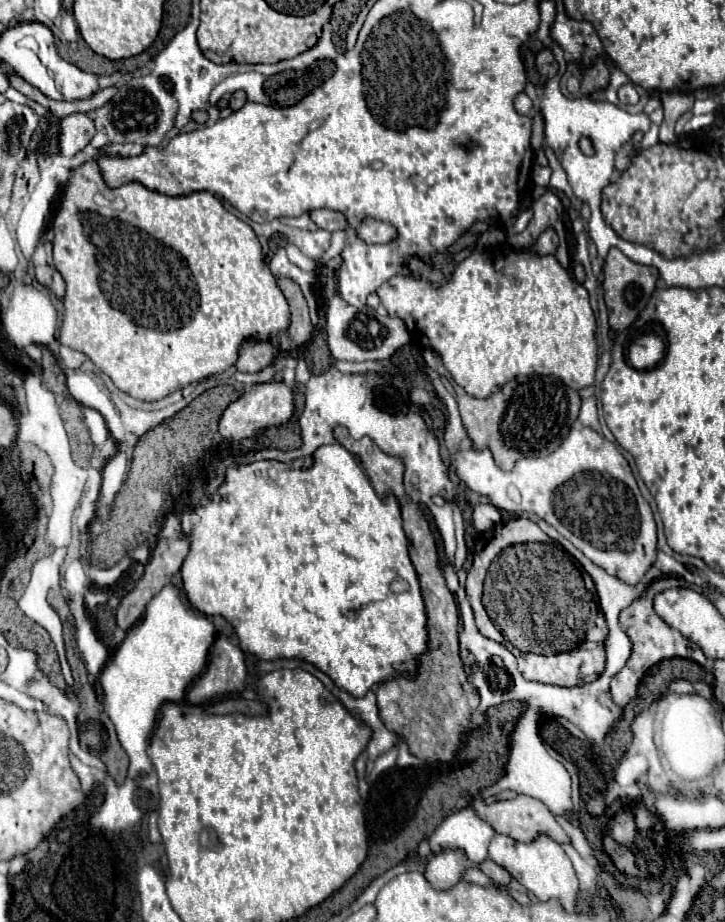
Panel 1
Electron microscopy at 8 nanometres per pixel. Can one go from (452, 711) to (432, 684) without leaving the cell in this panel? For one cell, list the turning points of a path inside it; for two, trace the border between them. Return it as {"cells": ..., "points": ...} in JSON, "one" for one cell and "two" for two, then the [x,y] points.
{"cells":"one","points":[[445,698]]}

